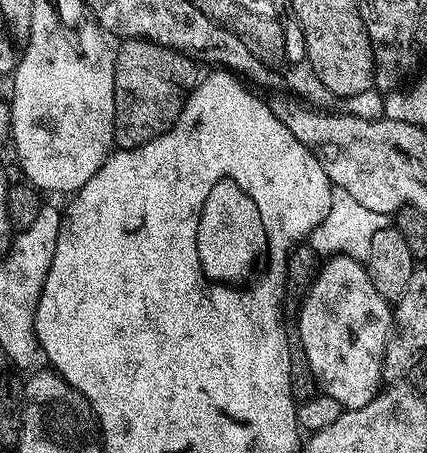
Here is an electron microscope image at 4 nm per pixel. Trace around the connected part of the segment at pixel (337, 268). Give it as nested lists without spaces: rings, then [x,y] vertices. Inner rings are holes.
[[[331,256],[319,268],[318,278],[312,283],[310,292],[301,298],[300,305],[302,310],[296,317],[296,323],[300,327],[300,340],[304,343],[304,355],[308,355],[308,363],[312,367],[315,386],[336,399],[343,410],[359,409],[372,403],[383,384],[382,364],[386,340],[390,338],[392,305],[382,298],[376,287],[372,287],[365,264],[356,258]]]

